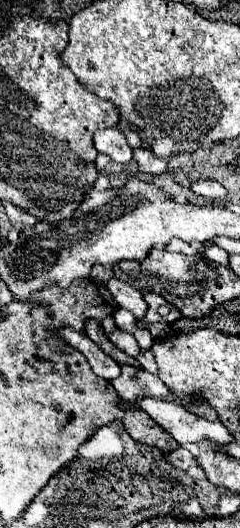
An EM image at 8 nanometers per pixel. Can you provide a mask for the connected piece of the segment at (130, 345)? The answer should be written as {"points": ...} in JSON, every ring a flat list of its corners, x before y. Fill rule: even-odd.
{"points":[[116,329,108,339,110,339,120,351,124,351,126,355,130,355,130,357,134,357,134,359,140,355,140,347,138,347,136,339,130,333]]}

